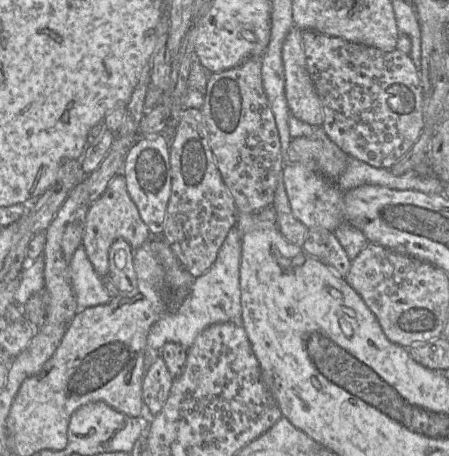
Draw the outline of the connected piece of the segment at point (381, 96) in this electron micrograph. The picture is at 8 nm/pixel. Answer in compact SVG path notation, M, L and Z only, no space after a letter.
M303 30L307 69L319 95L326 135L348 156L373 167L391 168L414 145L424 128L420 75L408 54L349 42L314 30Z

